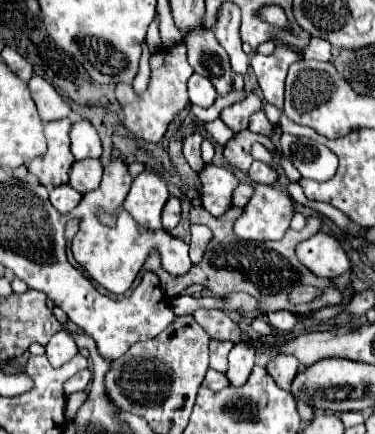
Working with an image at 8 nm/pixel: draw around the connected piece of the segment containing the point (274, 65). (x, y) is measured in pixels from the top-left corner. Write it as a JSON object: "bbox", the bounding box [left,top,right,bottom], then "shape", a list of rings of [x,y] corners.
{"bbox":[252,42,302,108],"shape":[[[280,42],[274,50],[272,56],[262,56],[262,54],[252,54],[252,70],[258,78],[258,84],[262,88],[262,94],[266,102],[282,108],[284,104],[284,80],[290,64],[302,60],[302,54],[292,50],[290,46],[284,46]]]}

